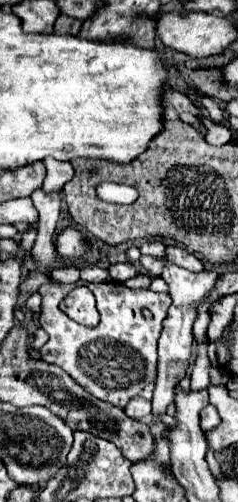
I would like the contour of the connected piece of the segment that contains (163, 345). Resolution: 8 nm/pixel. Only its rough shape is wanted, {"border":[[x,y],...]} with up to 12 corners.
{"border":[[164,263],[172,295],[158,339],[152,413],[166,413],[192,361],[194,307],[218,273]]}

